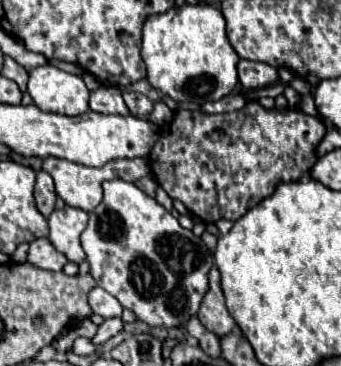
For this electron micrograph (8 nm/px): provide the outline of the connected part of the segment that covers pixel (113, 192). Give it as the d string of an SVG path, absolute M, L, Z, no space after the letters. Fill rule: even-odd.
M116 178L104 182L102 190L104 190L104 198L94 210L96 216L90 216L90 222L82 232L82 248L86 252L86 260L90 262L92 278L100 288L116 296L124 308L130 308L138 316L138 320L150 326L184 326L186 320L198 312L198 304L204 292L208 290L206 274L214 264L210 250L198 236L192 234L192 230L182 228L168 210L164 210L154 198L142 192L136 184ZM172 294L184 296L186 302L182 310L174 310L170 306Z

